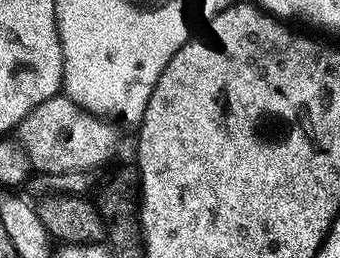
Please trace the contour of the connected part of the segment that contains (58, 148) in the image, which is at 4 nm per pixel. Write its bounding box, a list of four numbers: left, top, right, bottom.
[18,93,120,174]

